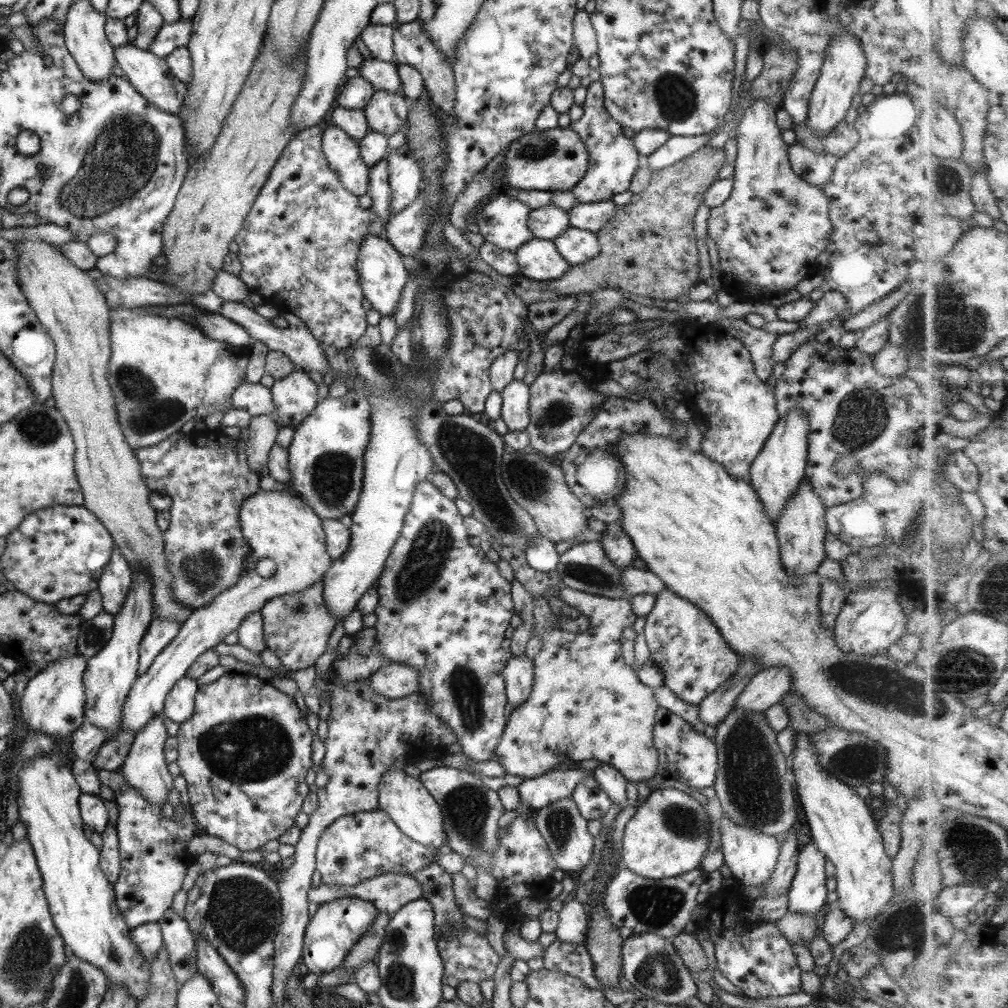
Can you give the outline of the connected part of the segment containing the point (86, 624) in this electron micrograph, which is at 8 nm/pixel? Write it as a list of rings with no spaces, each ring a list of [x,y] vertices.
[[[101,612],[80,624],[77,635],[77,652],[83,658],[91,658],[97,654],[112,635],[114,616]]]

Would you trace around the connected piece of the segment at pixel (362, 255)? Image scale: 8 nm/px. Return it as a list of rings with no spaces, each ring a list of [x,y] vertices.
[[[368,234],[364,236],[360,244],[357,257],[357,274],[359,274],[359,286],[362,295],[371,308],[380,316],[392,317],[393,311],[397,308],[397,302],[401,296],[401,290],[405,286],[409,275],[406,271],[407,262],[402,256],[384,239],[383,236]]]

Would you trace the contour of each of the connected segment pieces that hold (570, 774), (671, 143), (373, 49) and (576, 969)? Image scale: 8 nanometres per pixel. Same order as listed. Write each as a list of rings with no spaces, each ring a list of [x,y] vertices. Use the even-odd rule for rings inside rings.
[[[551,769],[542,775],[523,779],[516,786],[519,795],[519,804],[524,811],[537,810],[547,806],[554,800],[569,797],[577,784],[589,771],[581,769]]]
[[[703,133],[697,136],[671,136],[657,150],[641,159],[642,164],[651,171],[659,170],[679,162],[682,158],[693,154],[708,144],[710,136]]]
[[[367,25],[358,38],[367,48],[371,57],[383,62],[395,63],[395,54],[393,53],[392,31],[390,25]]]
[[[561,940],[551,942],[541,957],[543,968],[558,970],[578,978],[585,986],[603,990],[593,976],[591,959],[581,944],[565,944]]]

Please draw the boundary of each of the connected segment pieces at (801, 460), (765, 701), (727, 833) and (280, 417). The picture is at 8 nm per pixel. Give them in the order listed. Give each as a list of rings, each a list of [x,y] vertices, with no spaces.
[[[791,409],[785,417],[778,418],[759,454],[749,466],[748,483],[760,499],[763,510],[774,523],[784,504],[796,493],[796,489],[804,479],[807,466],[807,419],[799,409]]]
[[[767,667],[755,674],[735,699],[734,706],[753,712],[765,712],[792,690],[791,671],[785,667]]]
[[[724,815],[718,823],[720,824],[719,842],[723,864],[731,871],[731,877],[740,887],[759,887],[766,883],[773,873],[779,852],[780,845],[775,837],[755,832],[751,828],[737,826]]]
[[[295,370],[274,380],[270,393],[275,406],[273,414],[276,424],[294,430],[318,404],[317,384],[303,370]]]

